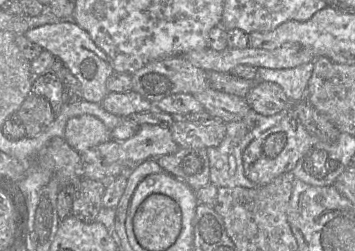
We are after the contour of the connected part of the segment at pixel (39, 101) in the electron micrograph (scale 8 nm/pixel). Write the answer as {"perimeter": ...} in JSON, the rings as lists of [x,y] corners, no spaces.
{"perimeter":[[[32,93],[21,104],[17,115],[23,123],[27,137],[35,137],[45,131],[56,117],[49,101]]]}

